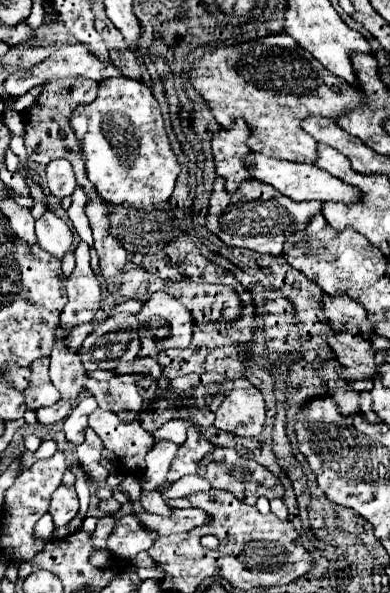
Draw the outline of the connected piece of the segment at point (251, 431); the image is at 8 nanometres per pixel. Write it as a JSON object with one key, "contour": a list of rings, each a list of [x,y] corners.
{"contour":[[[245,377],[235,379],[233,391],[217,409],[215,427],[241,437],[255,437],[265,425],[265,401],[261,391]]]}

